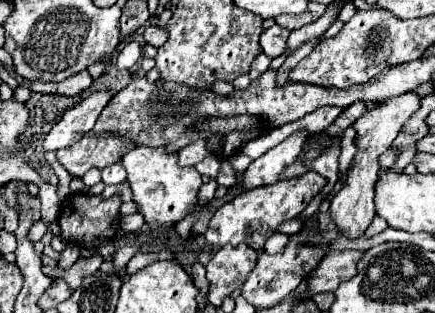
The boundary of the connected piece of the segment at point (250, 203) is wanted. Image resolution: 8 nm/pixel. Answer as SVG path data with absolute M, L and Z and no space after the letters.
M309 171L301 177L273 183L271 187L257 187L255 191L245 191L233 201L219 207L215 219L211 219L209 229L205 231L205 239L213 247L223 247L227 243L231 245L247 243L259 251L263 249L263 243L273 235L275 227L287 219L297 217L323 187L325 187L325 177L321 177L315 171Z

